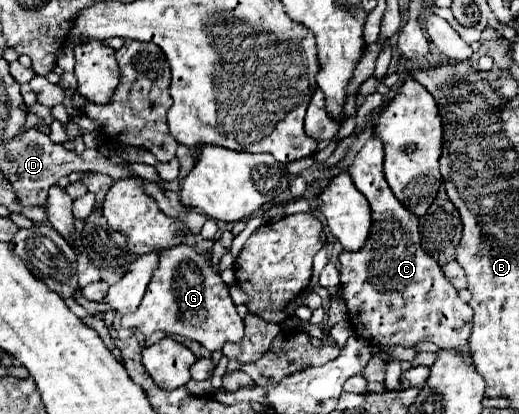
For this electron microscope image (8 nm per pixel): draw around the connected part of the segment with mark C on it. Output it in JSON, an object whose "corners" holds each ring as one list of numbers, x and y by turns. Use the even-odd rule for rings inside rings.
{"corners":[[372,135,348,169,356,189,364,193,372,211,372,229,364,247,360,247,360,251,338,253,342,297,346,301,350,325,356,331,356,335,368,339,372,345,414,347,418,343,430,341,440,349,456,349,456,347,464,349,468,343,468,335,472,331,472,307,458,297,458,291,444,277,440,265,422,249,418,233,418,217,406,211,404,205,394,197,392,189,384,179,382,161,384,161,382,143]]}

